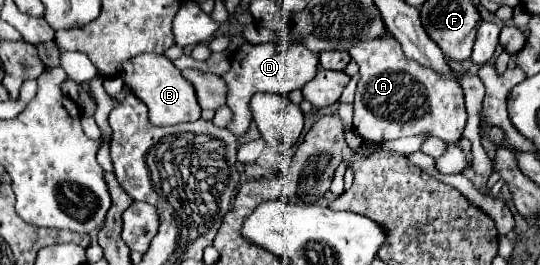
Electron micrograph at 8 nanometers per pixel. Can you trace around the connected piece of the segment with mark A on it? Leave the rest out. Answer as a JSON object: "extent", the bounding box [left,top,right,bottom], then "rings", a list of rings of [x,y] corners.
{"extent":[348,38,468,174],"rings":[[[376,38],[376,40],[368,40],[368,42],[358,42],[348,52],[354,58],[354,62],[360,66],[360,80],[358,80],[356,98],[354,98],[354,130],[356,130],[356,134],[362,136],[364,140],[376,142],[376,144],[382,144],[386,140],[404,138],[404,136],[418,136],[418,134],[438,136],[454,146],[448,146],[444,156],[435,159],[436,168],[444,174],[462,172],[466,168],[468,160],[464,158],[456,140],[460,140],[460,136],[464,132],[468,114],[464,108],[464,94],[462,94],[460,84],[450,78],[440,78],[430,68],[424,68],[418,62],[406,58],[406,54],[402,54],[402,46],[398,46],[398,42],[394,42],[394,38]]]}

